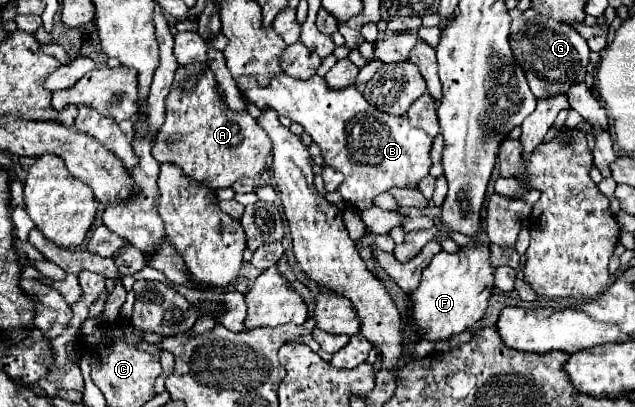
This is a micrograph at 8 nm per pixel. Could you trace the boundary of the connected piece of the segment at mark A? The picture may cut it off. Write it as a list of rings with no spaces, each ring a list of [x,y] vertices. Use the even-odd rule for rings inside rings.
[[[197,62],[177,68],[165,108],[167,112],[159,130],[159,140],[153,144],[153,156],[157,162],[173,162],[189,178],[195,178],[213,190],[227,188],[243,176],[255,178],[265,170],[267,156],[271,154],[269,136],[249,112],[235,112],[225,104],[207,64]],[[177,132],[181,134],[181,140],[167,142],[167,138]],[[161,144],[165,160],[161,160]]]

